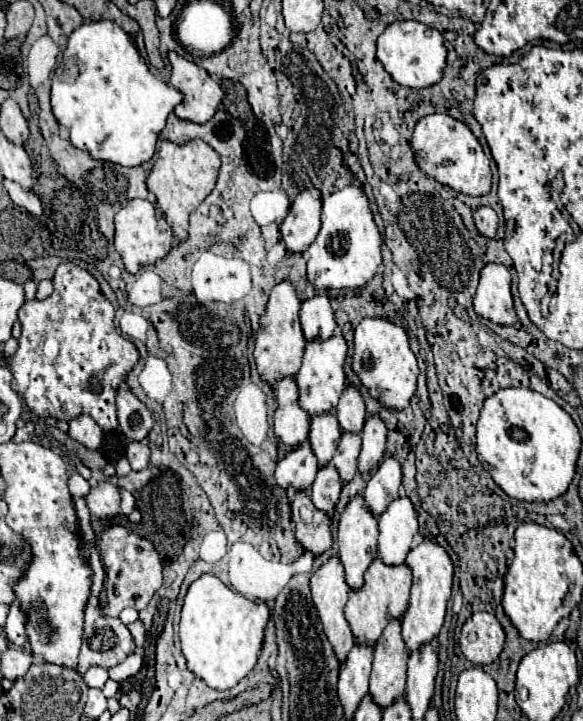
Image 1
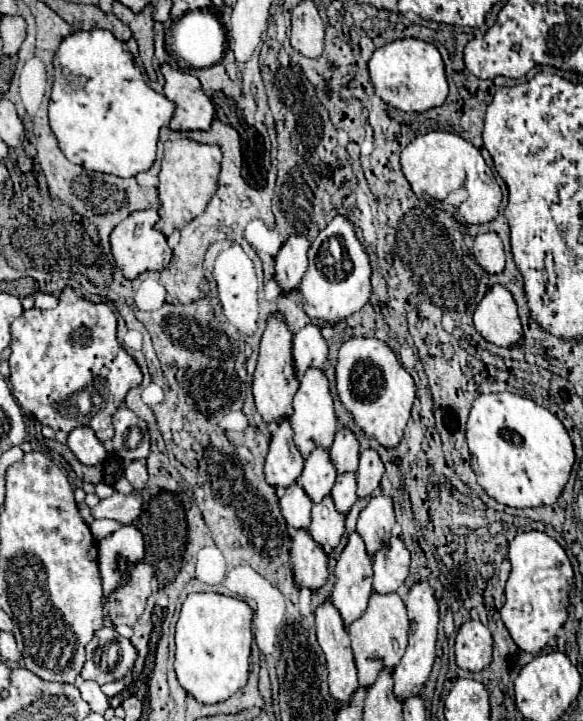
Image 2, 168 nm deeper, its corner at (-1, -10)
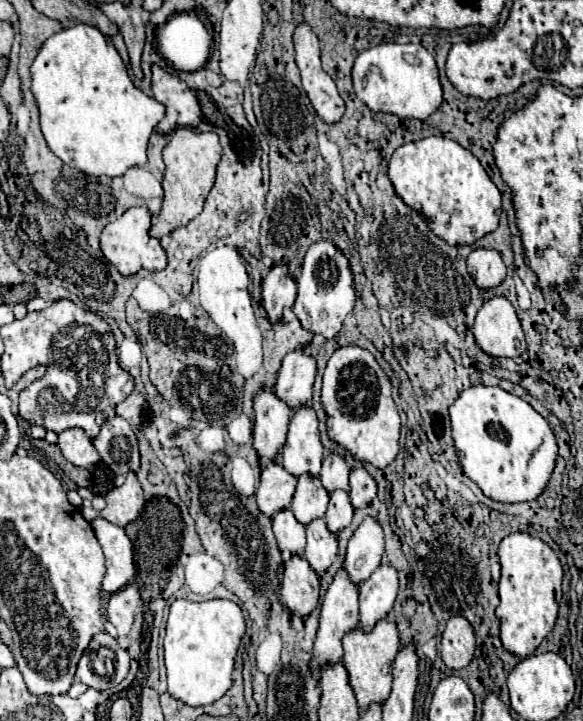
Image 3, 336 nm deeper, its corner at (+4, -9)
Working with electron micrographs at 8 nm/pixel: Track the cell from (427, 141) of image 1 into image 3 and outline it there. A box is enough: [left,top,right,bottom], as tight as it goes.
[388,136,500,246]

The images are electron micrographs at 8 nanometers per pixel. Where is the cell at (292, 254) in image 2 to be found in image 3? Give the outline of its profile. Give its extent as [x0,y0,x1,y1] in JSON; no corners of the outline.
[262,266,296,324]

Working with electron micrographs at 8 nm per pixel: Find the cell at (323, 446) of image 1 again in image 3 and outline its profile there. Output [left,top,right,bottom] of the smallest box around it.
[292,478,328,524]

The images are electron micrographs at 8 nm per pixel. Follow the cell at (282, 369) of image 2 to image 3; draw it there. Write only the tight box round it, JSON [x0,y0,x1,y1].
[254,390,292,462]

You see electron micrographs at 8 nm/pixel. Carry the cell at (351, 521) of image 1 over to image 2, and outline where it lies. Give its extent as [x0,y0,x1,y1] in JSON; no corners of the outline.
[331,531,373,625]

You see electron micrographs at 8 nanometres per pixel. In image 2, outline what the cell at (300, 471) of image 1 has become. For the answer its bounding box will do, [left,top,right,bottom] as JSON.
[279,483,311,527]

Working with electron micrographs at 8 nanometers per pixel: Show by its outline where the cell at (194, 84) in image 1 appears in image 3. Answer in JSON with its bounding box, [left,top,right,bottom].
[152,64,202,134]

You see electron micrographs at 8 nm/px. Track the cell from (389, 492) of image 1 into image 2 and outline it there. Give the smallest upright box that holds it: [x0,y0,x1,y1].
[357,493,395,555]

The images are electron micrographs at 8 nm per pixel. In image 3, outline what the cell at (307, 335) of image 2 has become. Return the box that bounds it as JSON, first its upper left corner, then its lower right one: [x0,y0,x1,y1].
[274,350,316,410]

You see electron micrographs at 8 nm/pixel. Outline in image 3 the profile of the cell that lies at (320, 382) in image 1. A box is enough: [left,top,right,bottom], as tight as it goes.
[282,406,324,476]

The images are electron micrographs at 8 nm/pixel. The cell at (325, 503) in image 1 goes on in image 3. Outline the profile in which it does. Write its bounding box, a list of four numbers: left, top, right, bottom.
[304,518,338,576]

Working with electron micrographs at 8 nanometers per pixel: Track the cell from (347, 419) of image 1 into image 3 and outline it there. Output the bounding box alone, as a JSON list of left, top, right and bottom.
[320,454,350,494]

